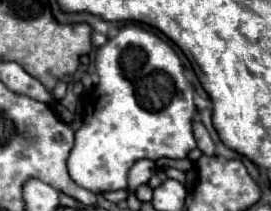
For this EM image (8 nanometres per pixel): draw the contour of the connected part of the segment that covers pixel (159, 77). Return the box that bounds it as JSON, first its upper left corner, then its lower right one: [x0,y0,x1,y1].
[68,24,196,194]

